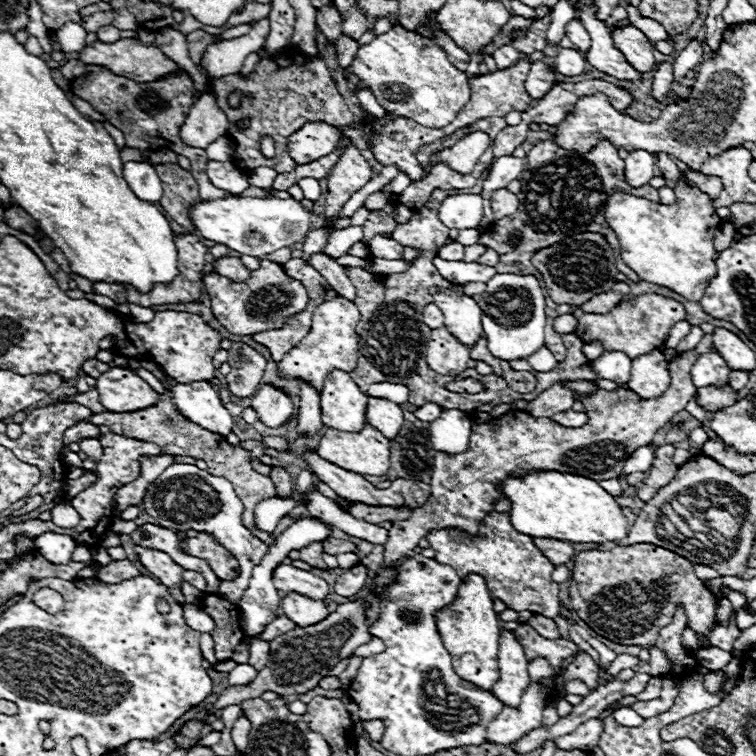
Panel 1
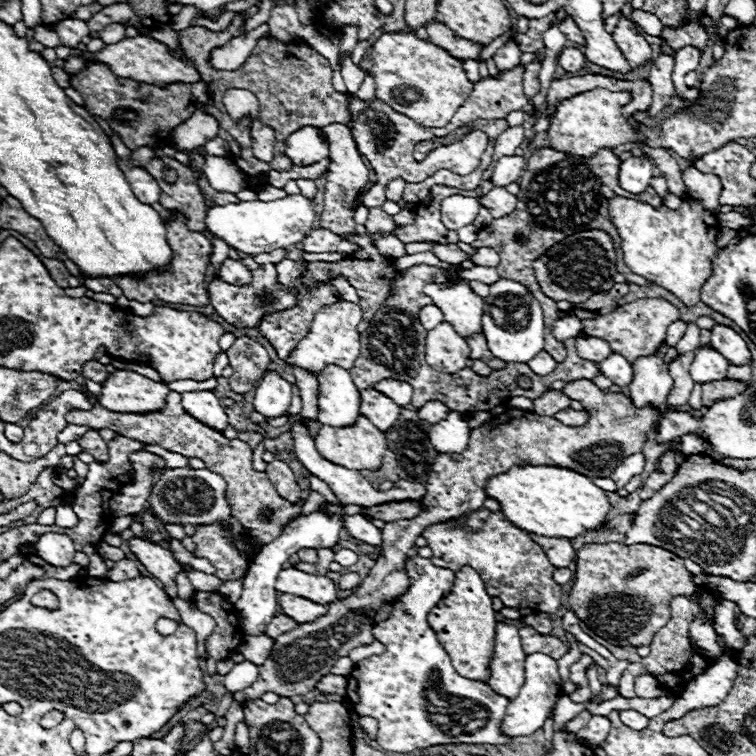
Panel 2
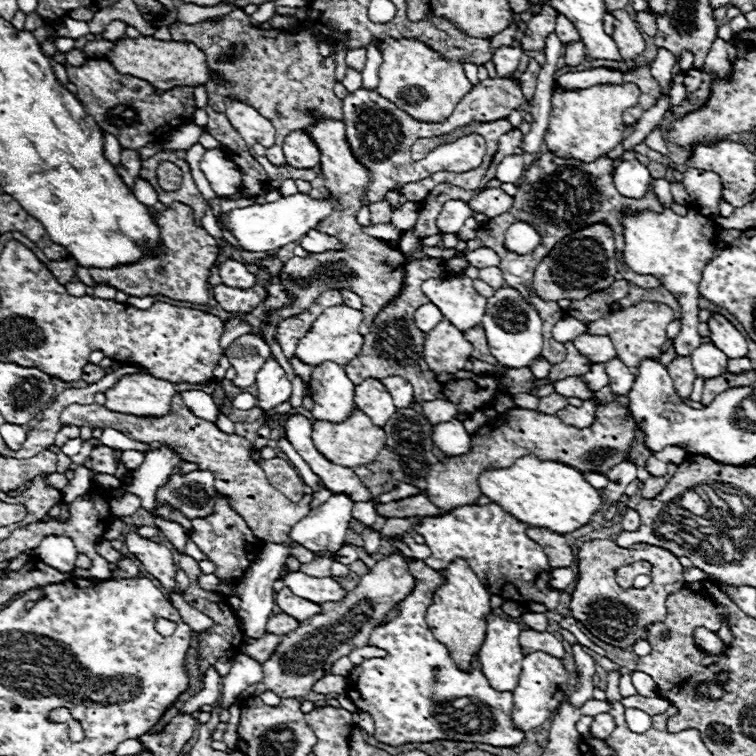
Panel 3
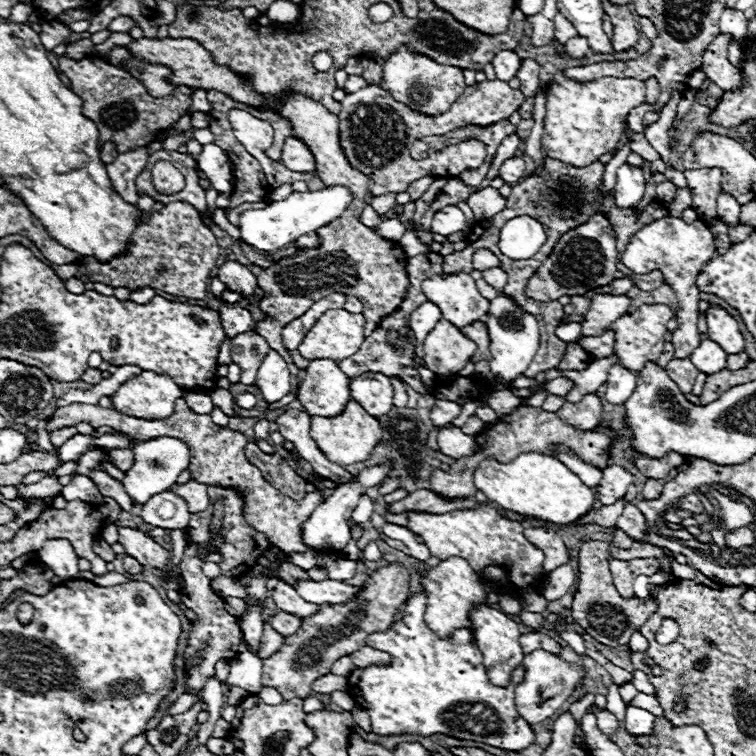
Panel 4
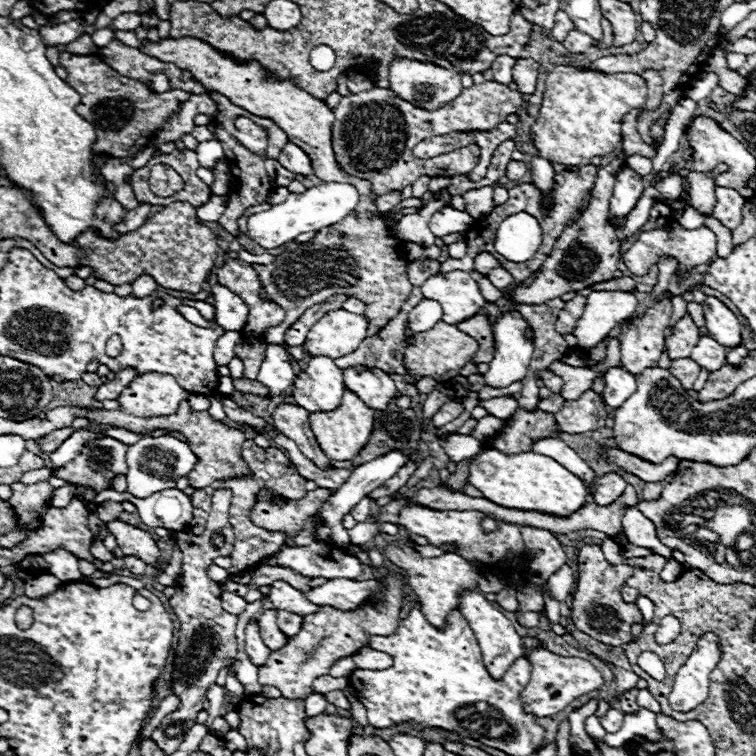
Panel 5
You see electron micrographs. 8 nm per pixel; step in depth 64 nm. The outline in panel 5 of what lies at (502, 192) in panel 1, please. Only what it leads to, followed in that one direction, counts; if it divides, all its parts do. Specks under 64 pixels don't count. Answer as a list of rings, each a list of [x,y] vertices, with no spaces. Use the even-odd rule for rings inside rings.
[[[482,186],[482,188],[468,190],[468,192],[464,194],[466,212],[468,212],[472,218],[484,218],[484,216],[488,216],[488,214],[494,210],[492,194],[494,194],[494,188],[492,188],[492,186]]]

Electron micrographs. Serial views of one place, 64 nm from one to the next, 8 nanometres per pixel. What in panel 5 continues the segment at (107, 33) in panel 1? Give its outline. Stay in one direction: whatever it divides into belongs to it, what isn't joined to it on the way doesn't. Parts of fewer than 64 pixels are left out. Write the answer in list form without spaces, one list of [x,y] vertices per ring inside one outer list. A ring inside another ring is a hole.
[[[128,12],[128,14],[120,14],[118,18],[114,18],[112,26],[116,30],[136,30],[140,24],[140,12]]]

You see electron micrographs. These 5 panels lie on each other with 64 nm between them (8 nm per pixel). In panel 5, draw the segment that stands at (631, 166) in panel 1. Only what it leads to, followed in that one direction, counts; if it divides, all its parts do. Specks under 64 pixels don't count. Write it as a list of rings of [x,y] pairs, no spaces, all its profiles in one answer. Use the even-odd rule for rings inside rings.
[[[624,166],[618,172],[616,184],[614,184],[614,192],[610,198],[610,208],[608,208],[608,222],[614,224],[614,220],[626,218],[632,212],[632,208],[636,206],[642,192],[644,192],[642,178],[634,170]]]

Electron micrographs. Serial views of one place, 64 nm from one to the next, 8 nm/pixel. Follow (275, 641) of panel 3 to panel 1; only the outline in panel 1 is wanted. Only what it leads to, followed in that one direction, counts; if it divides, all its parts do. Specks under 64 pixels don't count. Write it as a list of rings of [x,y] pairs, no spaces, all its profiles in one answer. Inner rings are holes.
[[[248,638],[248,650],[250,650],[248,664],[252,664],[256,670],[262,670],[270,656],[270,644],[260,642],[260,638]]]

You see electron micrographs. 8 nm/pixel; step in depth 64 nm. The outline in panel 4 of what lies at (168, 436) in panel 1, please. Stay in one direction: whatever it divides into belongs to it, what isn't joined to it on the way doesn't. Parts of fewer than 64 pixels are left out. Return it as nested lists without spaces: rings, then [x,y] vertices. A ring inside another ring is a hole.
[[[182,398],[176,400],[174,414],[168,418],[162,418],[162,420],[144,420],[144,418],[136,418],[136,416],[126,416],[118,410],[102,408],[102,406],[94,406],[94,404],[68,404],[64,408],[54,410],[54,414],[48,418],[44,428],[48,432],[54,432],[54,430],[60,430],[64,426],[74,426],[78,422],[88,422],[94,428],[110,426],[110,428],[116,428],[116,430],[120,430],[120,432],[124,432],[136,440],[160,438],[160,436],[180,438],[190,448],[190,456],[192,456],[190,464],[194,468],[196,482],[206,482],[206,486],[210,486],[210,484],[234,486],[234,488],[242,490],[244,500],[246,500],[244,516],[252,528],[268,534],[268,538],[282,552],[304,552],[306,550],[306,546],[300,540],[300,532],[302,532],[300,526],[310,518],[312,510],[316,510],[316,506],[320,506],[320,502],[324,502],[322,490],[308,492],[306,498],[302,498],[298,502],[280,494],[276,488],[272,488],[262,478],[262,472],[246,460],[244,446],[246,446],[248,438],[242,432],[214,424],[208,414],[194,414]]]

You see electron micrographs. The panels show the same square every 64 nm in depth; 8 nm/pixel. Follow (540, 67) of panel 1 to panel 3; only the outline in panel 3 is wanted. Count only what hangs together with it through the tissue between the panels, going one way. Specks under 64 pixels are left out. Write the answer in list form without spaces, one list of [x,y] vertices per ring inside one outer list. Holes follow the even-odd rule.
[[[534,62],[534,66],[526,66],[526,70],[524,70],[522,76],[520,76],[520,88],[522,88],[522,92],[524,92],[524,96],[526,96],[528,100],[534,96],[538,72],[540,72],[540,64]]]

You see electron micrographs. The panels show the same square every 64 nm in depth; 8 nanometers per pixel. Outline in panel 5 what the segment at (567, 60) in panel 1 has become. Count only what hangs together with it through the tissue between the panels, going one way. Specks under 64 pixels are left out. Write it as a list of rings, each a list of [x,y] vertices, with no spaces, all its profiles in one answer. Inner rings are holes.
[[[576,28],[574,30],[570,30],[568,32],[568,36],[566,36],[566,40],[562,42],[570,52],[586,52],[590,46],[592,46],[592,38],[588,38],[588,34],[584,34],[584,32],[578,32]]]

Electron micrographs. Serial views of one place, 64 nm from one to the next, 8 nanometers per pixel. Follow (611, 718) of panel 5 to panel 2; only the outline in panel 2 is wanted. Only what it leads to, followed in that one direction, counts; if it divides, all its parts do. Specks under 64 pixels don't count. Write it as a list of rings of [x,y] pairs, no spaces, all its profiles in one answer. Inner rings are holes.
[[[594,716],[584,730],[576,732],[576,736],[586,746],[594,748],[594,746],[598,746],[608,736],[608,730],[610,730],[610,720],[606,716]]]

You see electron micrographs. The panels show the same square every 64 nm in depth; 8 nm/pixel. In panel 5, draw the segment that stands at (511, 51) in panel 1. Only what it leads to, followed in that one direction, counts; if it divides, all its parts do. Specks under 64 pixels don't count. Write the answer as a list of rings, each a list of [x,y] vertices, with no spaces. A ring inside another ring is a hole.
[[[502,54],[500,58],[496,58],[496,62],[492,62],[492,72],[494,72],[494,82],[500,84],[510,84],[512,82],[512,66],[514,66],[514,58]]]

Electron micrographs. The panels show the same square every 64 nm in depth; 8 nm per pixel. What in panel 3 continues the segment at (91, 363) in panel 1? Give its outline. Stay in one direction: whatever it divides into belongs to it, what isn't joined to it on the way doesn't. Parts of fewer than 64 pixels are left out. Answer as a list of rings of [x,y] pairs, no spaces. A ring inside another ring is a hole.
[[[86,364],[84,366],[84,374],[82,374],[82,380],[88,382],[88,384],[94,384],[98,380],[102,380],[106,376],[106,372],[100,368],[100,366],[94,366],[94,364]]]

